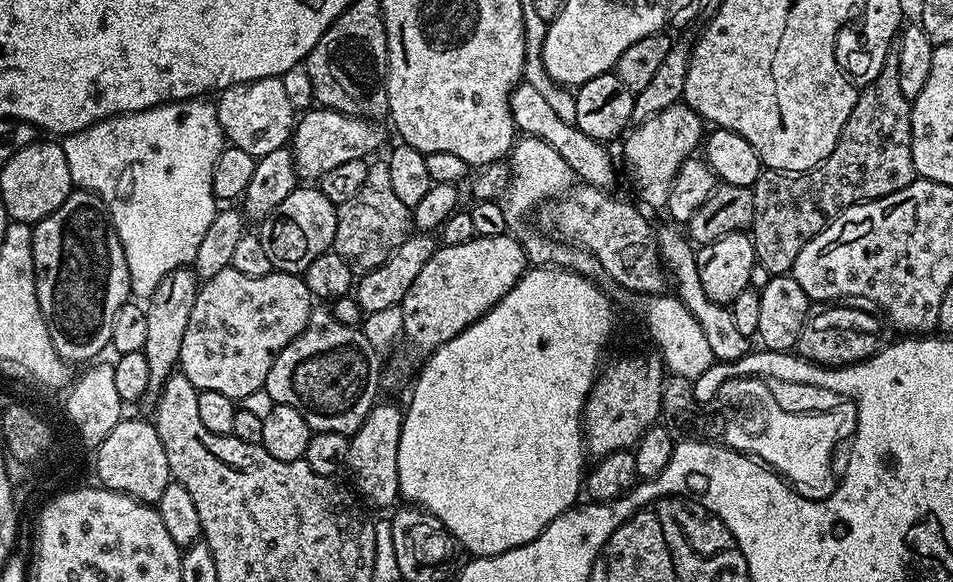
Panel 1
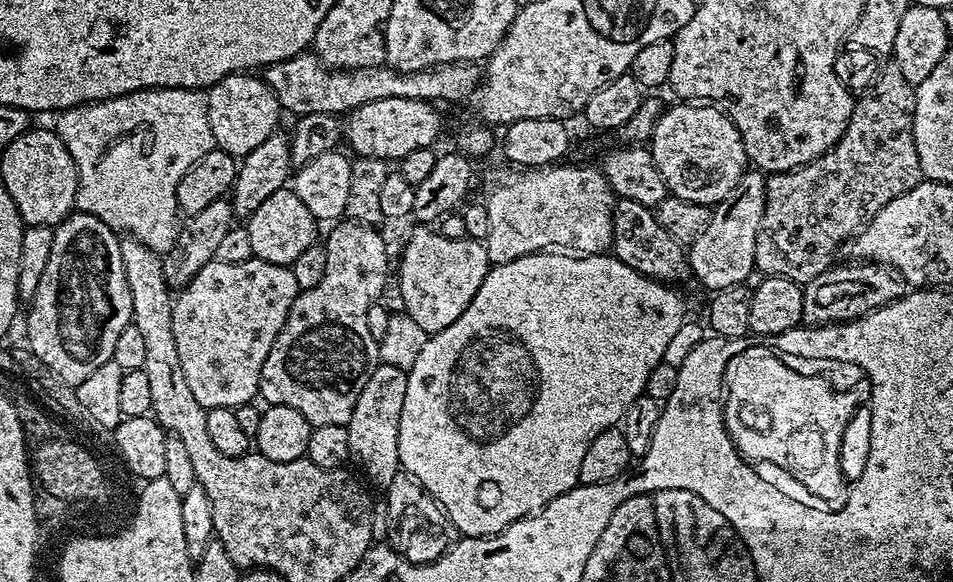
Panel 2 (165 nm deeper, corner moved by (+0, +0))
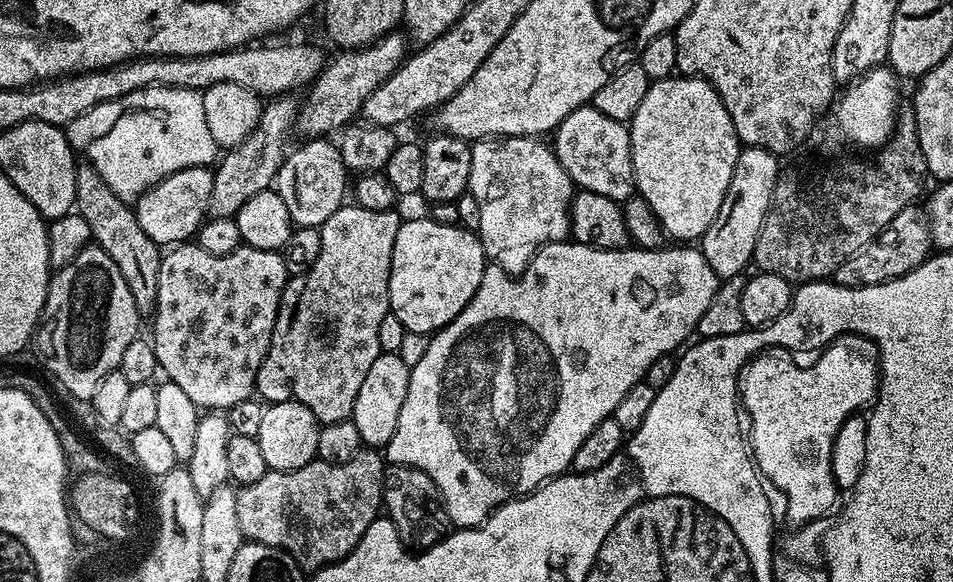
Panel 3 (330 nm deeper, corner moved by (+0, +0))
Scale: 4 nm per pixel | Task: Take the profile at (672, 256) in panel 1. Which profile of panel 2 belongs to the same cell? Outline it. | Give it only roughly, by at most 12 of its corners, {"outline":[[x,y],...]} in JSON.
{"outline":[[617,199],[611,255],[644,276],[676,282],[685,245],[655,211]]}

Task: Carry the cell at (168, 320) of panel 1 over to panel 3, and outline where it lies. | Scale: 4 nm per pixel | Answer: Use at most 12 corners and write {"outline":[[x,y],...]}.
{"outline":[[272,98],[258,126],[219,157],[208,216],[236,212],[273,187],[298,120]]}

